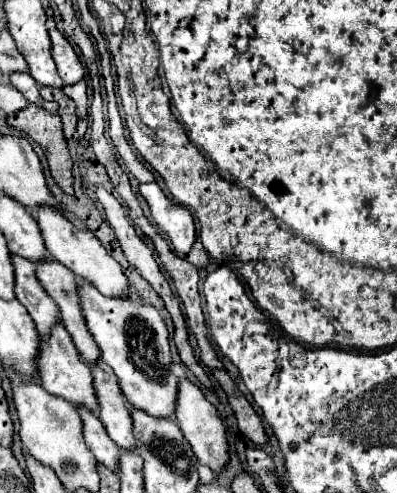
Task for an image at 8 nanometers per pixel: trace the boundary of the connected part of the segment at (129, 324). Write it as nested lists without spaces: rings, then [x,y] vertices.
[[[81,279],[77,283],[87,327],[101,349],[101,359],[115,371],[127,401],[153,417],[171,417],[177,405],[179,379],[171,375],[167,327],[157,309],[135,295],[129,299],[111,299]]]

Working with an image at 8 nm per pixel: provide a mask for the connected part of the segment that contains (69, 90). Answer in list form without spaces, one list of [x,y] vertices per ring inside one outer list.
[[[79,81],[75,85],[65,85],[63,91],[75,101],[77,105],[77,117],[87,117],[87,93],[85,93],[85,81]]]

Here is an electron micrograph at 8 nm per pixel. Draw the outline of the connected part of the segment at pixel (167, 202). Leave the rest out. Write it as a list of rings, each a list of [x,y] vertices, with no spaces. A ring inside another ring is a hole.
[[[143,183],[141,195],[151,207],[151,215],[159,229],[169,237],[177,253],[189,253],[195,241],[195,221],[187,207],[171,201],[157,183]]]

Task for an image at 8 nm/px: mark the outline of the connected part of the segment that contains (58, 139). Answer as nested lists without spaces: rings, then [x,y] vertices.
[[[31,103],[27,109],[9,115],[7,123],[29,135],[35,143],[39,143],[49,161],[53,179],[67,195],[73,195],[73,175],[71,175],[73,161],[67,151],[67,141],[61,131],[59,115],[53,115],[43,107],[35,107]]]

